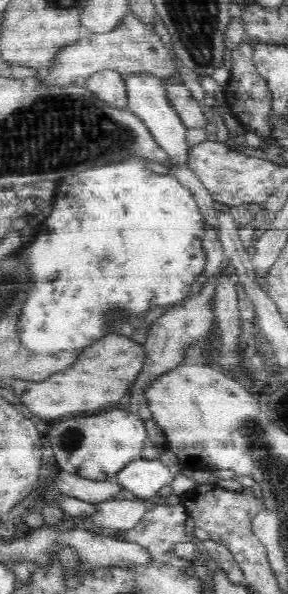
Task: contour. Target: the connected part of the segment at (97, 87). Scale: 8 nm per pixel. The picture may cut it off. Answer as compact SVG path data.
M113 69L101 70L90 75L83 83L100 101L115 108L126 107L127 90L122 73Z

